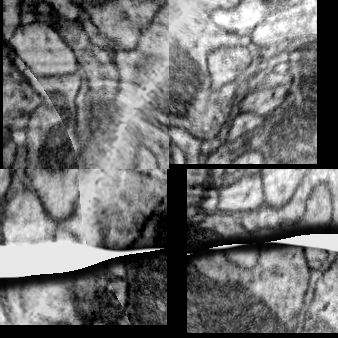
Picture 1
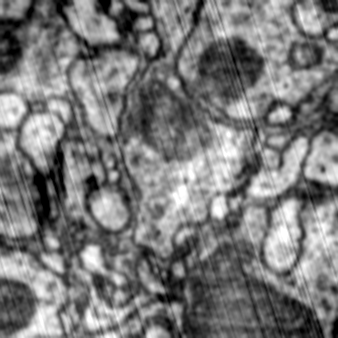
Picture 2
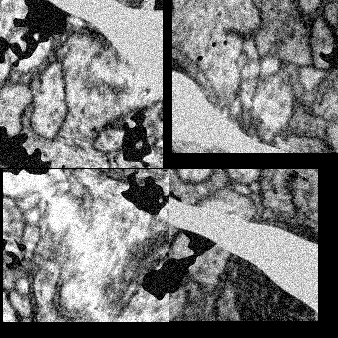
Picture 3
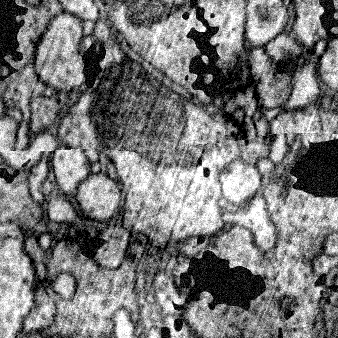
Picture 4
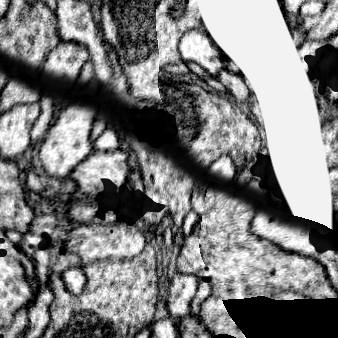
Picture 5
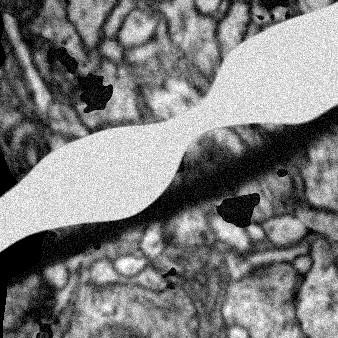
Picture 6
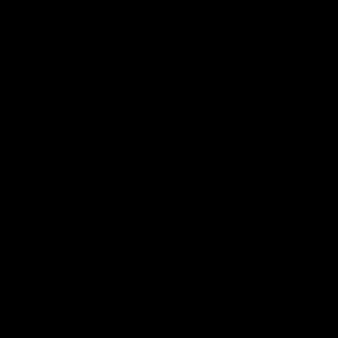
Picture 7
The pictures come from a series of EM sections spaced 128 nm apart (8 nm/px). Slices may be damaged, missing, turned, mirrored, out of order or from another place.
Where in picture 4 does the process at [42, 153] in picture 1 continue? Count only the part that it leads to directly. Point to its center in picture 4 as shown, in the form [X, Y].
[60, 63]

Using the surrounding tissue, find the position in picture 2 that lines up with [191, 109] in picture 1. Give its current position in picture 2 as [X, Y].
[266, 93]

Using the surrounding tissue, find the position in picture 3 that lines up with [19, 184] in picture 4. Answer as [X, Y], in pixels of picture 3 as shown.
[8, 218]

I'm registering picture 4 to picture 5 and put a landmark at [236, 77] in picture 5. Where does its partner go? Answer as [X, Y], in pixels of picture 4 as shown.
[236, 92]

